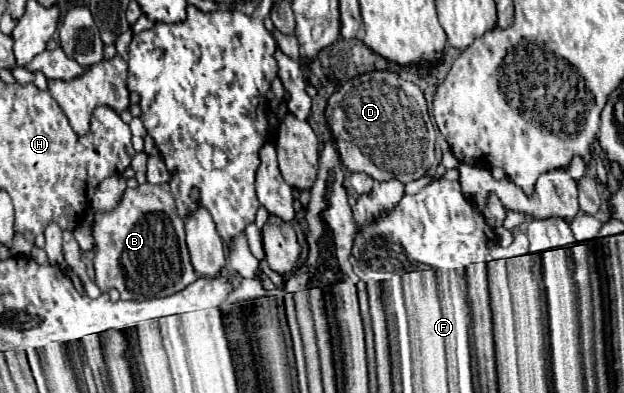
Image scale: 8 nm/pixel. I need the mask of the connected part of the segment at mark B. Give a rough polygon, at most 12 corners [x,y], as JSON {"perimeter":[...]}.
{"perimeter":[[168,183],[96,213],[94,283],[122,301],[198,279]]}

